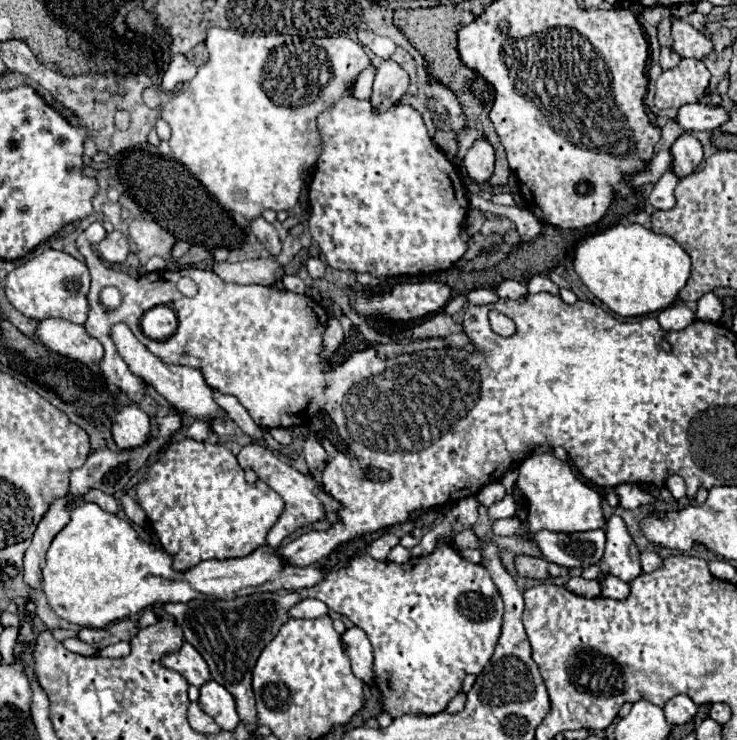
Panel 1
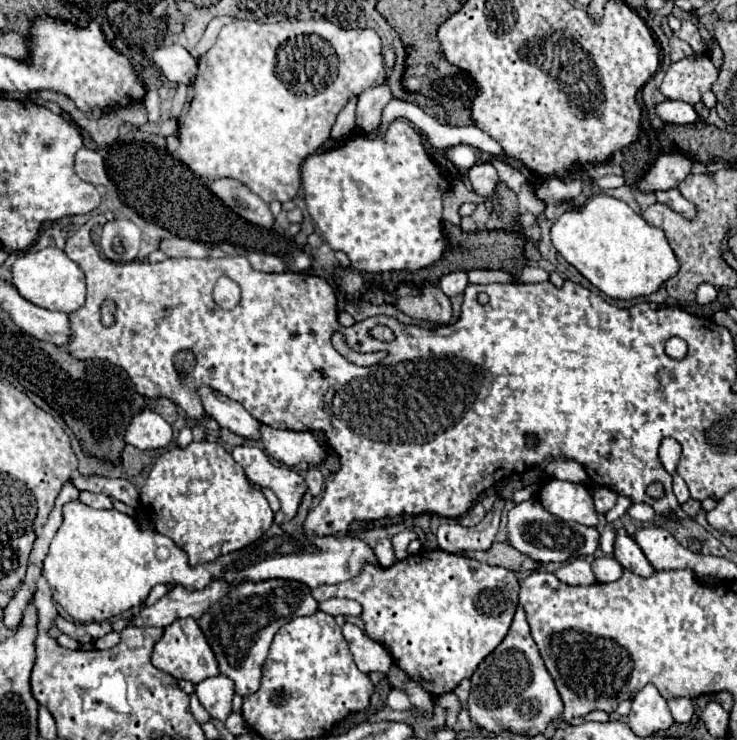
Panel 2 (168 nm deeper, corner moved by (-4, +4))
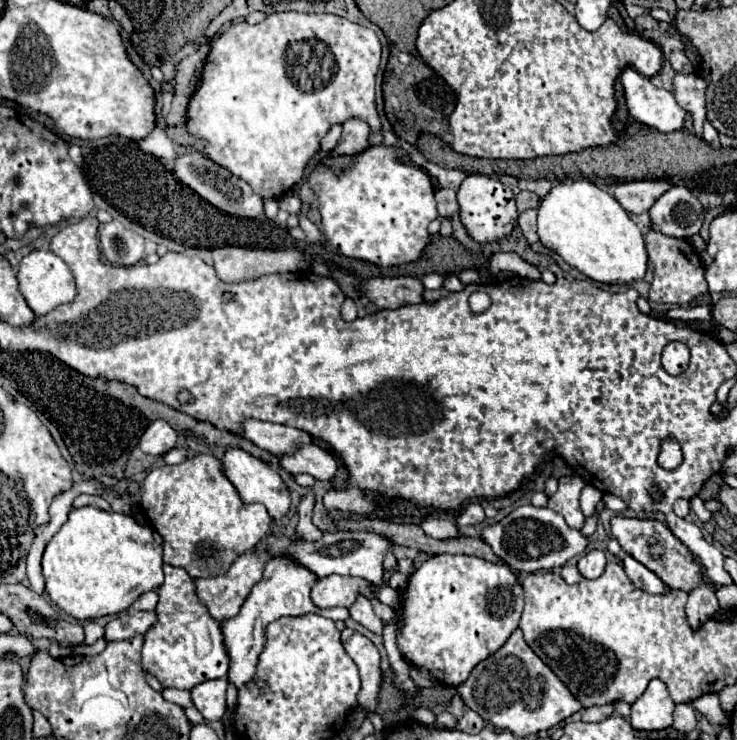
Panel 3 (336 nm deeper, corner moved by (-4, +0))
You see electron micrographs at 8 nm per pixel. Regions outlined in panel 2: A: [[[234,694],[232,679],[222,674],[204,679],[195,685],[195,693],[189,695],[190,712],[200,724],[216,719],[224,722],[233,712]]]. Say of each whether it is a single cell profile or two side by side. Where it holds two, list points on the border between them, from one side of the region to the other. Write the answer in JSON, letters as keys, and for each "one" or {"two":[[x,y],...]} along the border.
{"A":{"two":[[195,693],[202,706],[211,719]]}}

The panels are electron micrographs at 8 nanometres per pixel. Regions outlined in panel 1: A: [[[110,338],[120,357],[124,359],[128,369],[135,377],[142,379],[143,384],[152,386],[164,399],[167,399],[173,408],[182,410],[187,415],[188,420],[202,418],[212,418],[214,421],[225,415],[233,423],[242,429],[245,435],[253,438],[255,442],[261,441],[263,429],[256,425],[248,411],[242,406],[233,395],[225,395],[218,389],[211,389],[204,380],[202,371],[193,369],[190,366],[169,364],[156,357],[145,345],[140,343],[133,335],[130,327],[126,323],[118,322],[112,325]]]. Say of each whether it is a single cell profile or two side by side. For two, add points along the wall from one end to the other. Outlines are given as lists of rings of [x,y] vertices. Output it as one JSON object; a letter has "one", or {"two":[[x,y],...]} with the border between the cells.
{"A":{"two":[[211,389],[213,400],[222,409],[224,414]]}}

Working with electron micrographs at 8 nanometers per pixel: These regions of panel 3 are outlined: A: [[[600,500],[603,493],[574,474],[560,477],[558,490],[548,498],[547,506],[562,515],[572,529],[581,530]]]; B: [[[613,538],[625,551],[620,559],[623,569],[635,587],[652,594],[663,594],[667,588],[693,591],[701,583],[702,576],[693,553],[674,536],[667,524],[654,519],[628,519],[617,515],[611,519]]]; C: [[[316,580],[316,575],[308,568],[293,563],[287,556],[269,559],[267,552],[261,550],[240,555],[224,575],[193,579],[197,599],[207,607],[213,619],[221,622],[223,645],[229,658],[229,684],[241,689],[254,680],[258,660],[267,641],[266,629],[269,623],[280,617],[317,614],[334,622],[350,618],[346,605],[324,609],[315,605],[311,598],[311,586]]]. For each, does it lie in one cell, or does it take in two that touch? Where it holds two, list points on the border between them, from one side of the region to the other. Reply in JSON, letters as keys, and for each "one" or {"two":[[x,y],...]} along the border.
{"A":{"two":[[585,484],[580,492],[578,504],[586,517]]},"B":{"two":[[625,554],[631,554],[647,566],[667,587]]},"C":{"two":[[269,559],[263,566],[261,578],[251,587],[238,612],[221,622]]}}

